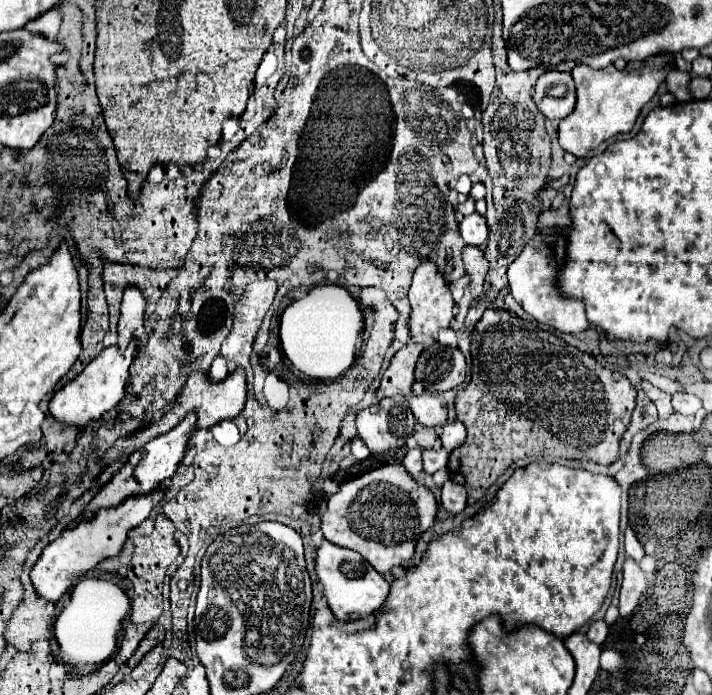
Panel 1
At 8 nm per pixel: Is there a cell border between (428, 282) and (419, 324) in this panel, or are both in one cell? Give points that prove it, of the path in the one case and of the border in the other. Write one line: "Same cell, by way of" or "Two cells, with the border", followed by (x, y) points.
Same cell, by way of (428, 303)

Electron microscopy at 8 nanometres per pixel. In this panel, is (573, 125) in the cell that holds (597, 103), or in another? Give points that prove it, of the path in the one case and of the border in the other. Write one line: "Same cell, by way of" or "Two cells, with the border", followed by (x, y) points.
Same cell, by way of (586, 115)

